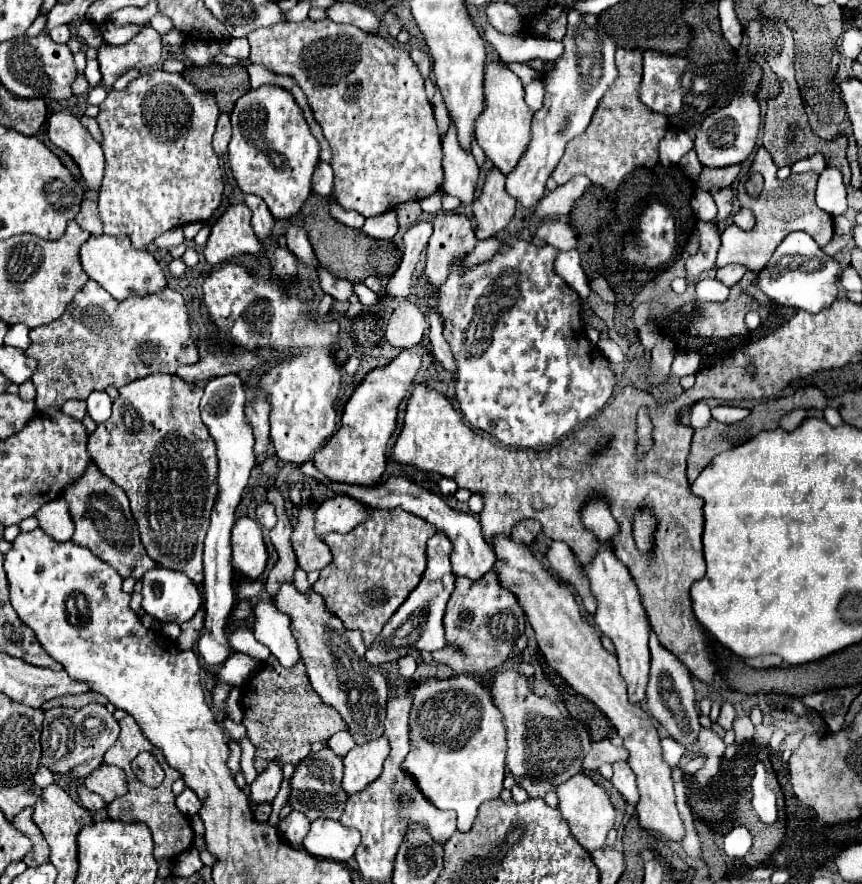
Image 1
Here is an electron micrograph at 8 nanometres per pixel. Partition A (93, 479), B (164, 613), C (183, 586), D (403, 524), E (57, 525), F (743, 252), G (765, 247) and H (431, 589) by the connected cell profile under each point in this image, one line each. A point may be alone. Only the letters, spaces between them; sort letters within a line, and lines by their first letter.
A
B C
D
E
F G
H

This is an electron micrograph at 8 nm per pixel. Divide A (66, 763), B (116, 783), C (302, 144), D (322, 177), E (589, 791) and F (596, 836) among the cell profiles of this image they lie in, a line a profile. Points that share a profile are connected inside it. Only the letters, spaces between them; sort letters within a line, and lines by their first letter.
A
B
C
D
E F

